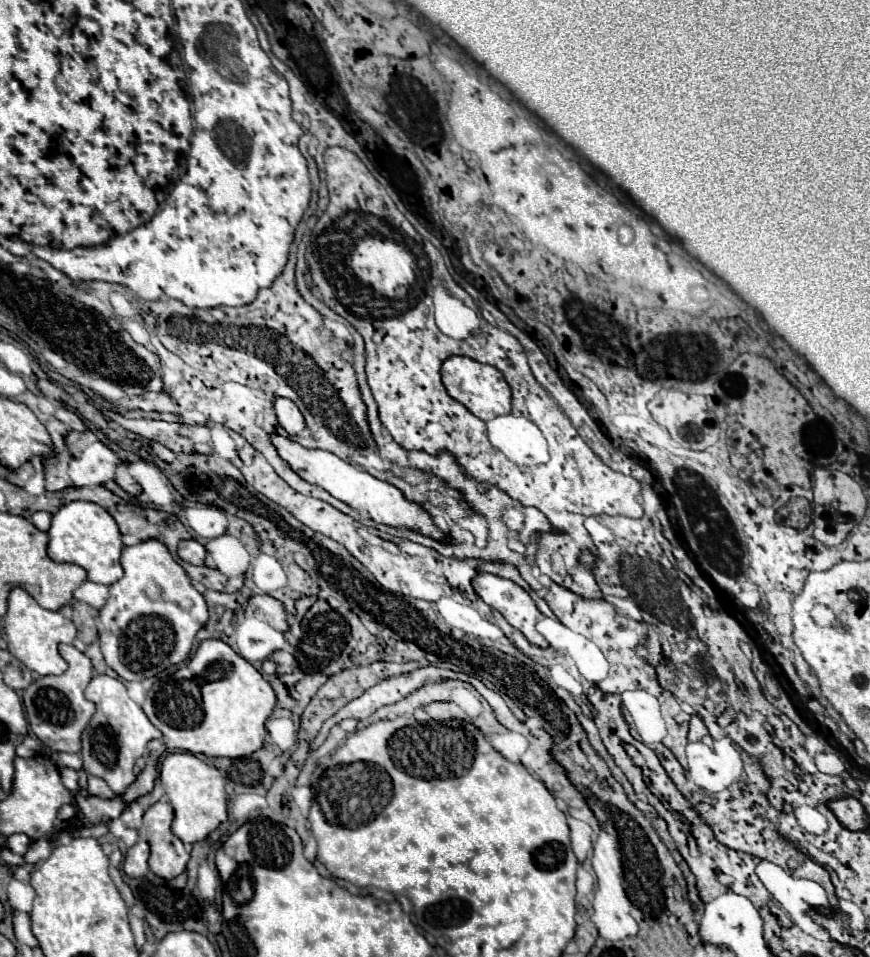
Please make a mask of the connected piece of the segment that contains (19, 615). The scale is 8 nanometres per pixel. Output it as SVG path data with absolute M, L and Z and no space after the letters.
M12 588L8 596L8 612L4 616L4 634L8 652L16 656L28 670L48 676L48 674L62 674L66 670L66 660L58 654L58 644L72 644L76 638L76 628L64 618L60 612L46 610L38 606L38 602L22 588Z

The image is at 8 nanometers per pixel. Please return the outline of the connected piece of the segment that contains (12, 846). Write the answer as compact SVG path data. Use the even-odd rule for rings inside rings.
M14 834L14 836L6 838L6 848L12 850L14 854L20 854L20 856L26 854L28 844L30 844L30 838L26 834Z

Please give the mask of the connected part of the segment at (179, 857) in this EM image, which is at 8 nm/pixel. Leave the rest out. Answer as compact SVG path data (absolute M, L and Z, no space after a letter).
M156 802L144 814L142 834L150 844L150 870L164 878L172 880L184 872L190 854L184 844L170 832L170 824L174 820L174 808L168 802Z

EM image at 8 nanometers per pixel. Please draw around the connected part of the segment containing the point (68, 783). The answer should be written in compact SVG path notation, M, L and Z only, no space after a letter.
M66 768L66 772L62 772L60 776L62 776L62 784L64 784L70 792L76 792L76 788L78 788L78 774L76 774L76 770Z

